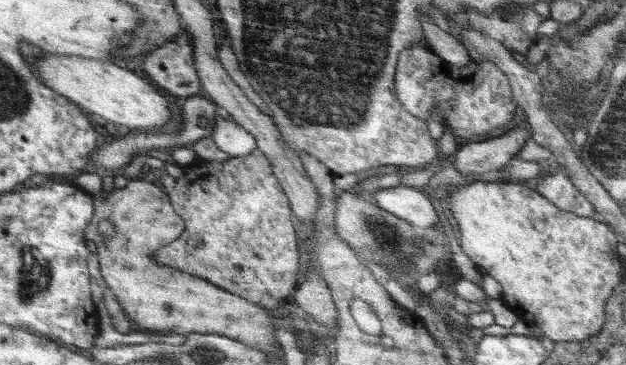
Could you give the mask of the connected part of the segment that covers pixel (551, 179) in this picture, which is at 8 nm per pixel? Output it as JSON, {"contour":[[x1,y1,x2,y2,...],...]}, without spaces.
{"contour":[[550,172,544,174,543,179,537,184,536,191,565,211,573,212,578,216,600,219,599,213,582,196,582,193,575,189,566,173]]}

